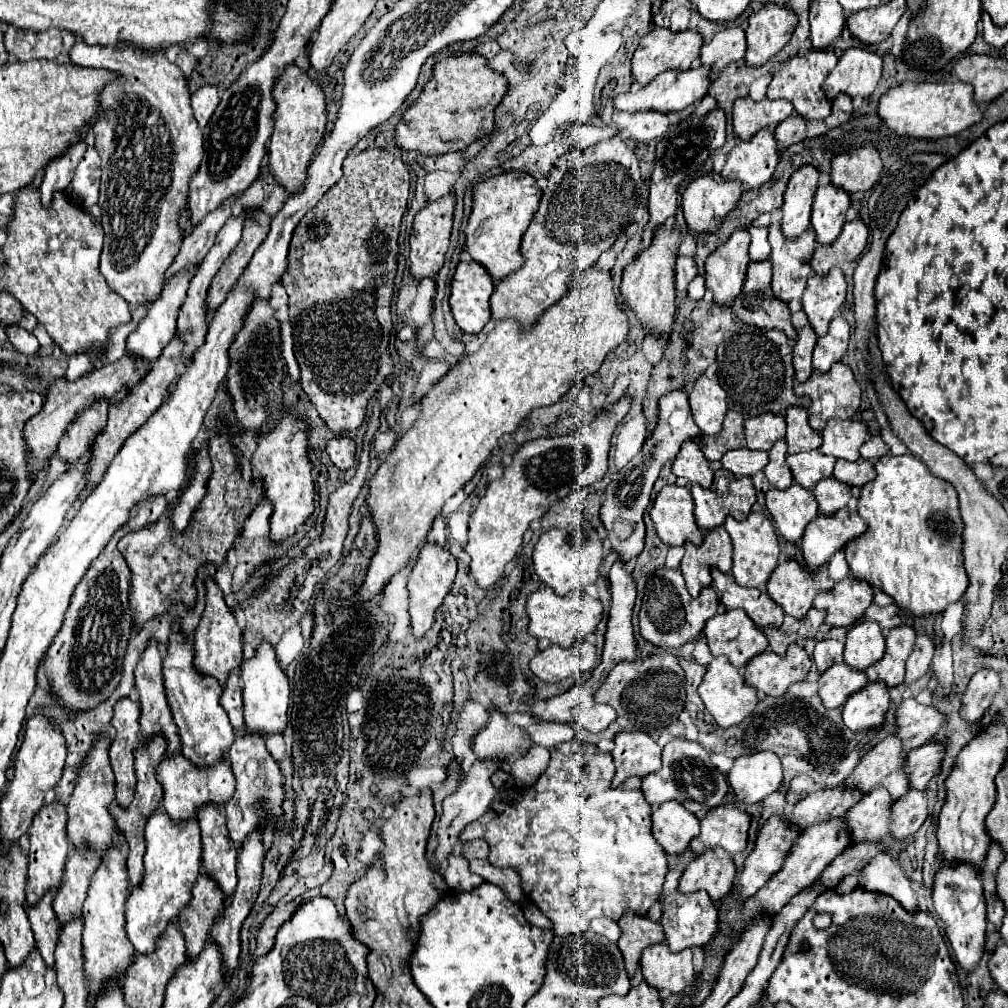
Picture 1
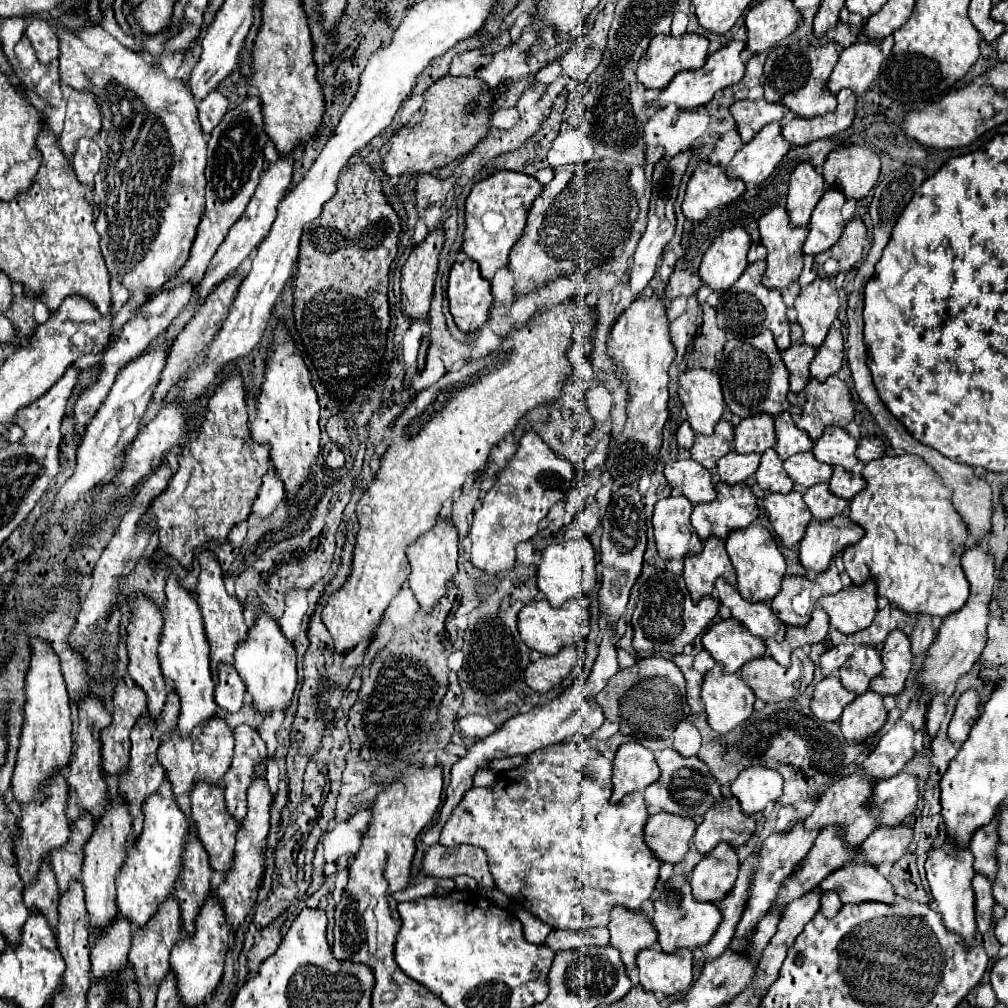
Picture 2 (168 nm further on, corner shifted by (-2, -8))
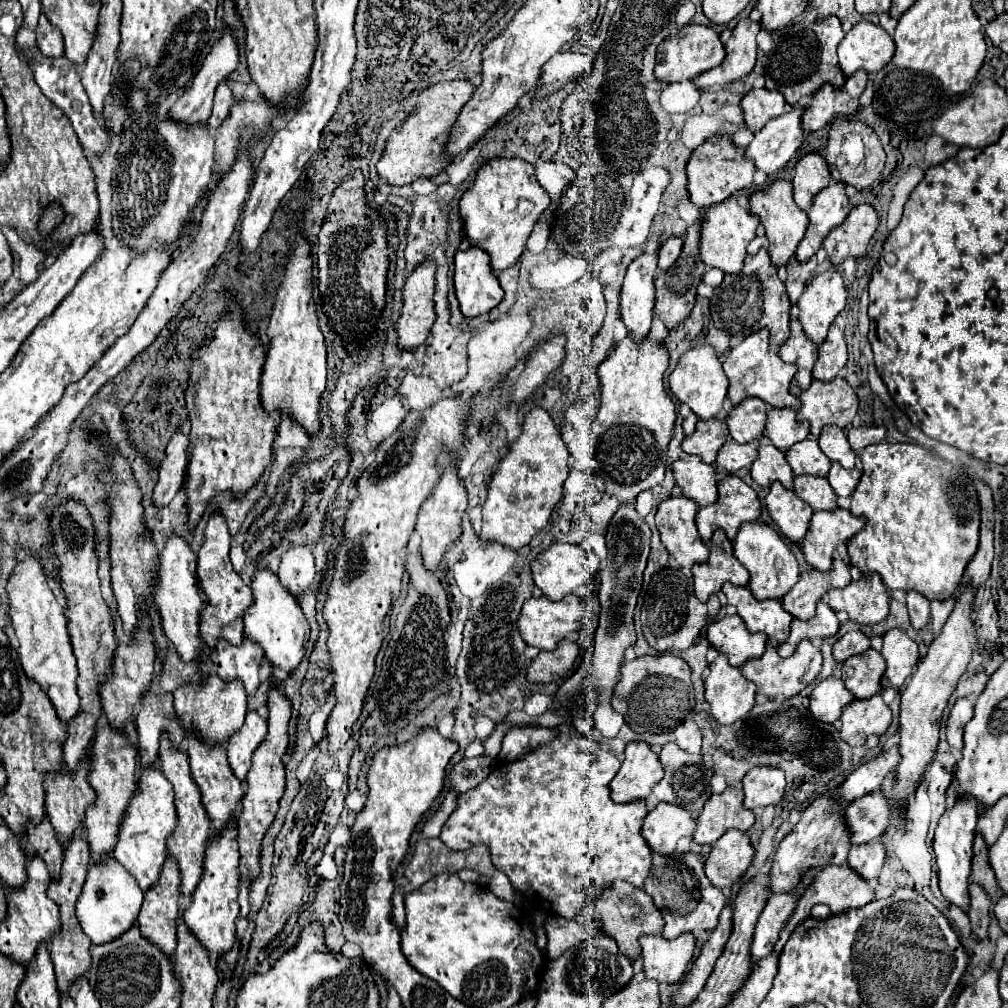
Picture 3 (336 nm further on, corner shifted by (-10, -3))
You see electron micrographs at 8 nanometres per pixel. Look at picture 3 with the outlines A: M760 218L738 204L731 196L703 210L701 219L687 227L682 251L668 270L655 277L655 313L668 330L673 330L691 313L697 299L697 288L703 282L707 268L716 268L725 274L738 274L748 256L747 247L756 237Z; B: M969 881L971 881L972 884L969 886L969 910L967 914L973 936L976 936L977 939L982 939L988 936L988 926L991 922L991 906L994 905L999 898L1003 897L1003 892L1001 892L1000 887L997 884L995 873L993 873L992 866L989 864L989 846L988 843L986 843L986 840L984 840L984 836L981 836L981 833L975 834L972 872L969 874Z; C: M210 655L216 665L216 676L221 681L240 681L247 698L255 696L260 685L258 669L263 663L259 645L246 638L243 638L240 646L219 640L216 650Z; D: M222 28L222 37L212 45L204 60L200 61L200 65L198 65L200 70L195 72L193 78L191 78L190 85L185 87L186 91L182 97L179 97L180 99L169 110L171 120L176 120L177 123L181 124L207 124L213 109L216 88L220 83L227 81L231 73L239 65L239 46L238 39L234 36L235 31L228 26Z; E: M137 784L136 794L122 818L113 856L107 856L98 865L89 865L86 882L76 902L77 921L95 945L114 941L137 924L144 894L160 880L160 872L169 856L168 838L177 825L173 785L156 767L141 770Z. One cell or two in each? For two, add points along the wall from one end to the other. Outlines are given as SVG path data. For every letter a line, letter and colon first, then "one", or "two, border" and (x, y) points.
A: two, border (701, 219), (699, 255), (700, 260), (707, 267)
B: two, border (972, 883), (977, 883), (994, 902)
C: one
D: one
E: two, border (113, 855), (131, 875), (143, 894)

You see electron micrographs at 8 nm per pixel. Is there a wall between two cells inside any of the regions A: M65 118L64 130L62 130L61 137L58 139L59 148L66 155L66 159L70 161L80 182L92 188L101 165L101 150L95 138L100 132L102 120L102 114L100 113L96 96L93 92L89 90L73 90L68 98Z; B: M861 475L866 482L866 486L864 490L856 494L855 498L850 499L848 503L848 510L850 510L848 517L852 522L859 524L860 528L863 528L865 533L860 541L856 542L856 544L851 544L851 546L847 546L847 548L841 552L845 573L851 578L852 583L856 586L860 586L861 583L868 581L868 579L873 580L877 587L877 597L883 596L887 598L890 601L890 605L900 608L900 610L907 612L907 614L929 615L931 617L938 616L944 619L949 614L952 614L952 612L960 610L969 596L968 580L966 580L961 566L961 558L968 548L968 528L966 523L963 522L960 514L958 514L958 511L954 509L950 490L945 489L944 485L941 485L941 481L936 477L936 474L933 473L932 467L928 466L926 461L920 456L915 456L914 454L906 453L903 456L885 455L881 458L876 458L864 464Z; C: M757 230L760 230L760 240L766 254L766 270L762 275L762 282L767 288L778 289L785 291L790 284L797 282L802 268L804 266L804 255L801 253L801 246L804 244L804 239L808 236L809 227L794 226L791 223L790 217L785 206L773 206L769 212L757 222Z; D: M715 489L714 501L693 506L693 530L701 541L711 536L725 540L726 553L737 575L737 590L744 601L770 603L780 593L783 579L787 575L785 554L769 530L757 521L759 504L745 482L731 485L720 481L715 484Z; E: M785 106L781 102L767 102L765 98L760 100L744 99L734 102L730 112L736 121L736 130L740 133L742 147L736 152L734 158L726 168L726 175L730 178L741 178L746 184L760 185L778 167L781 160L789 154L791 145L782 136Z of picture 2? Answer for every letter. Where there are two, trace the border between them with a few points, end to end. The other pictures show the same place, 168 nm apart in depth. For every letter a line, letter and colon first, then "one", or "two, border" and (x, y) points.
A: two, border (94, 139), (82, 137), (72, 151), (70, 162)
B: one
C: one
D: two, border (756, 521), (735, 529), (725, 541)
E: two, border (780, 121), (774, 120), (767, 123), (747, 142), (743, 143)

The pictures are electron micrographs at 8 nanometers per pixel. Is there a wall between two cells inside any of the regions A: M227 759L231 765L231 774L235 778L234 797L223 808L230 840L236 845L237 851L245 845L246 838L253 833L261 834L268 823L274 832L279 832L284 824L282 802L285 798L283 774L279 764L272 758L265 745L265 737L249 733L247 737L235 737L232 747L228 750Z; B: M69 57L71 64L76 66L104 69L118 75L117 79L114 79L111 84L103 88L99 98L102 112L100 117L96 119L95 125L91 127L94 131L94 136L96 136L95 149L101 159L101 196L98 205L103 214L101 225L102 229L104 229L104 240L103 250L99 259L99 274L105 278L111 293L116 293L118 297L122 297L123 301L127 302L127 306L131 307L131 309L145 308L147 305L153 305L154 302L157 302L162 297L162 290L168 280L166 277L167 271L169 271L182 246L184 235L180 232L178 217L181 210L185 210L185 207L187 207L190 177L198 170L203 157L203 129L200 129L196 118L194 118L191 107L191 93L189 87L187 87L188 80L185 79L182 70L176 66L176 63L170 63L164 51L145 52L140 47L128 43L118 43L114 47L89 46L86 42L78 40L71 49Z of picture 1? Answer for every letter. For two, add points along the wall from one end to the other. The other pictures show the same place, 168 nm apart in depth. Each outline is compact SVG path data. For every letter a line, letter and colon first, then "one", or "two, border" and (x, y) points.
A: one
B: one

